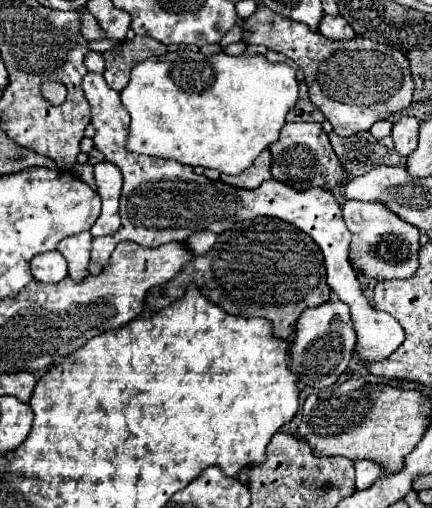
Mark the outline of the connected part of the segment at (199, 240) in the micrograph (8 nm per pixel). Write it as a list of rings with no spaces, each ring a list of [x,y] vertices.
[[[205,230],[195,232],[191,237],[187,237],[187,239],[185,239],[185,245],[187,245],[187,249],[189,249],[193,255],[204,255],[211,250],[216,240],[217,234]]]

